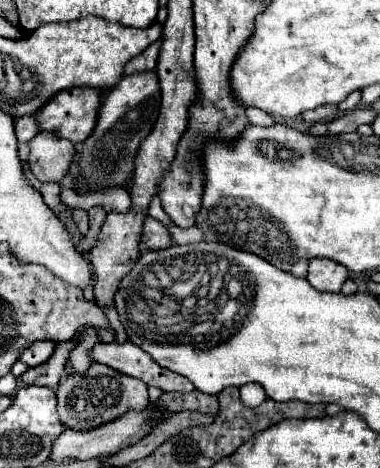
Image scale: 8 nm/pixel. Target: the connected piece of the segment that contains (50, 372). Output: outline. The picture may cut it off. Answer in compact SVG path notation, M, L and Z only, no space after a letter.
M73 340L69 342L61 342L57 344L53 356L37 366L37 368L29 368L27 372L21 374L21 382L23 384L37 384L37 386L49 386L49 388L57 388L59 380L65 376L65 368L67 368L67 356L73 348Z

